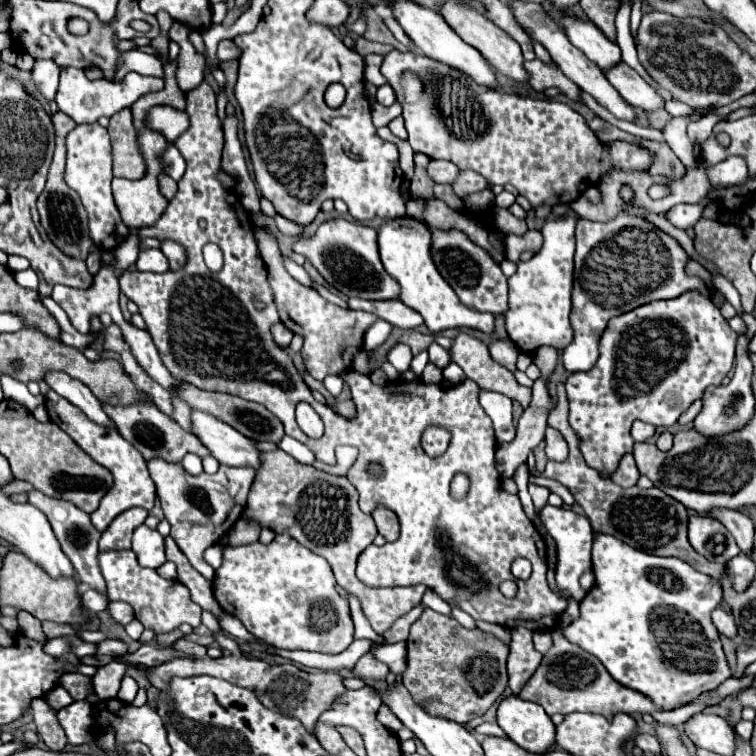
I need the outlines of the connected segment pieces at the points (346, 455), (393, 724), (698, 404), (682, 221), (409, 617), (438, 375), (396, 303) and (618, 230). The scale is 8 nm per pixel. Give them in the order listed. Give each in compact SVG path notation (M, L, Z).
M338 447L336 449L337 463L335 465L327 465L323 462L316 460L313 463L313 466L330 474L345 476L348 469L353 465L354 461L356 460L357 455L358 450L354 447Z
M382 704L379 708L377 719L393 733L396 733L403 727L402 722L391 712L391 710L385 704Z
M698 399L698 401L694 401L694 403L692 403L692 405L690 405L682 415L680 415L678 423L680 423L680 425L684 425L684 427L686 427L686 425L690 425L690 423L694 421L694 417L700 413L700 409L702 409L702 401Z
M702 203L694 205L674 205L670 211L666 211L666 219L678 229L690 229L696 225L696 221L702 217Z
M418 605L418 607L414 607L410 613L406 613L402 619L398 619L396 623L394 623L394 627L392 629L388 629L386 633L384 633L384 639L386 639L386 643L396 643L396 641L407 641L408 639L408 629L410 629L410 625L414 623L414 619L422 613L422 605Z
M428 361L428 365L426 365L426 369L422 371L420 379L422 379L424 383L434 383L434 385L438 385L438 383L442 381L442 369L438 369L432 361Z
M348 299L348 307L350 309L358 309L358 311L368 311L374 313L376 317L388 321L394 327L400 329L416 329L420 327L424 321L420 319L418 311L408 309L400 299L390 299L390 301L366 301L366 299Z
M618 215L614 221L608 223L596 223L588 219L578 219L576 225L576 253L574 253L574 291L572 291L572 313L570 323L574 329L572 343L562 353L562 363L570 373L576 371L588 371L598 361L598 341L600 335L608 323L608 319L622 315L626 311L632 311L644 303L656 301L656 299L674 299L690 289L698 289L704 295L710 295L706 285L696 279L688 277L684 273L688 255L684 249L666 233L662 233L658 227L654 227L646 219L630 217L630 215Z

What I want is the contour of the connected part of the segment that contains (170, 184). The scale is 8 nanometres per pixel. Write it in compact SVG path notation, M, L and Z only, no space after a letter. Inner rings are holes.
M168 175L160 177L160 191L162 191L162 195L166 199L172 199L176 195L176 183L174 183L174 179L168 177Z

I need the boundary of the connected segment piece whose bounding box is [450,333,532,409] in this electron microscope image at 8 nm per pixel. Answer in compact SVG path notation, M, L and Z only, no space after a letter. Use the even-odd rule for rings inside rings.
M460 333L450 349L450 357L464 369L466 377L476 381L482 389L498 391L498 393L518 401L524 409L530 405L532 391L528 387L520 385L508 369L498 365L490 357L488 347L482 341L474 339L466 333Z

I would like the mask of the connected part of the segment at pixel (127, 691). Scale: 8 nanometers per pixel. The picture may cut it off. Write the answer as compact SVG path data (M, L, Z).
M124 675L122 685L120 685L120 691L118 691L118 697L124 699L124 701L128 701L128 703L132 703L134 697L136 697L136 693L138 693L138 683L132 677Z

